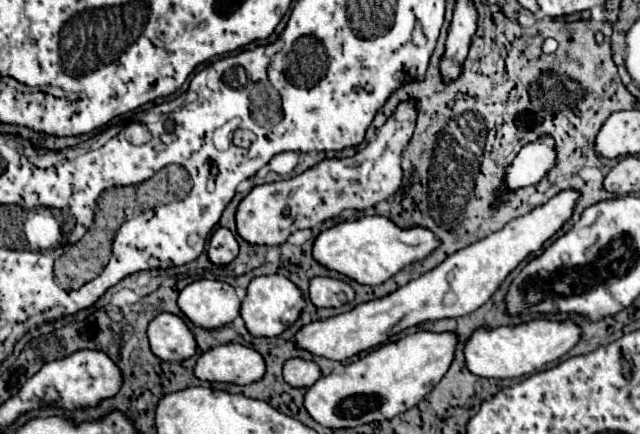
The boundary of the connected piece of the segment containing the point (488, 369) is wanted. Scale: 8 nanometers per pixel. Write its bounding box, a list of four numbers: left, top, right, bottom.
[464,319,582,377]

